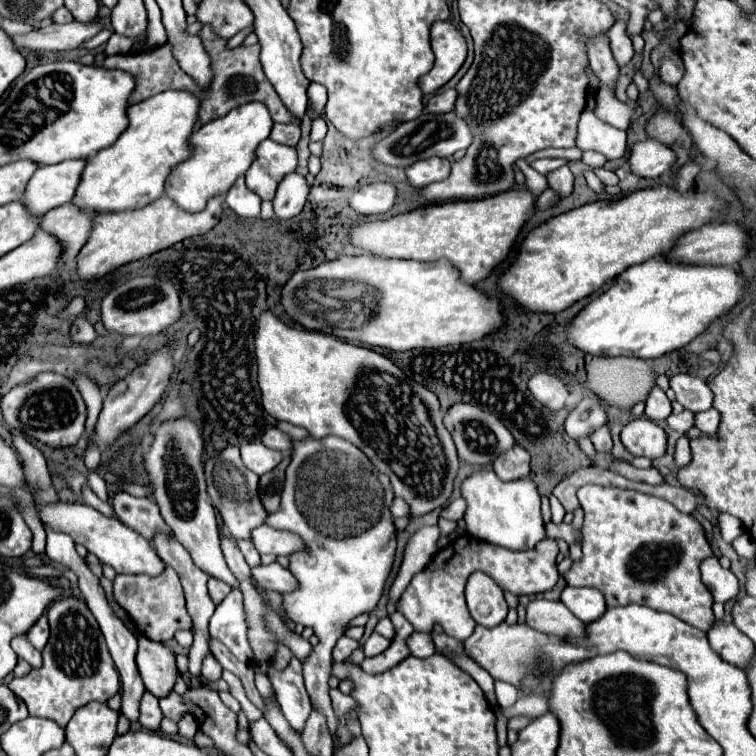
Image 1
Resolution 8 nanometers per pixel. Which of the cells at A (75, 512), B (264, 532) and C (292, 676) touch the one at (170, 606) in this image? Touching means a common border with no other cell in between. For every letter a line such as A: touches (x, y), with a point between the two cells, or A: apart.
A: touches (142, 573)
B: apart
C: apart

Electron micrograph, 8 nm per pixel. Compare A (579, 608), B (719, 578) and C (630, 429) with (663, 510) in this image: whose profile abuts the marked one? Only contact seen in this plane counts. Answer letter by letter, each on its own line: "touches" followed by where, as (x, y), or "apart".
A: touches (591, 587)
B: touches (703, 582)
C: apart

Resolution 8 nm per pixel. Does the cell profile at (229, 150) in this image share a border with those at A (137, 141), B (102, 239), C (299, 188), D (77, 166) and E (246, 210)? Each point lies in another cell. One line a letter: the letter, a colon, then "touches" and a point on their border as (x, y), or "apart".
A: touches (181, 162)
B: touches (186, 209)
C: apart
D: apart
E: touches (230, 187)

